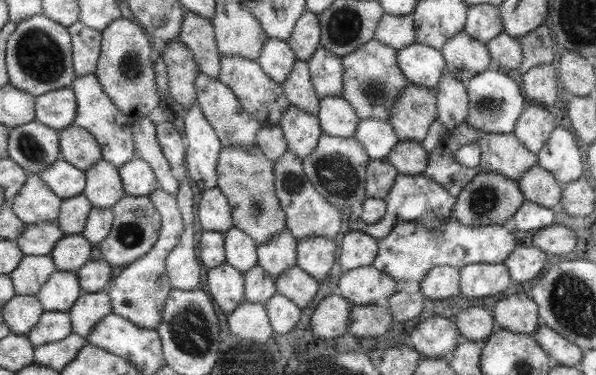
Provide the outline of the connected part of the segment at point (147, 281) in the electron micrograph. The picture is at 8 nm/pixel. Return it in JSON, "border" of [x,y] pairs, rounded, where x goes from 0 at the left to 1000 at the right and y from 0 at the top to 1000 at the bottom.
{"border":[[[262,504],[252,528],[270,573],[270,621],[257,664],[235,685],[233,693],[210,709],[201,731],[186,749],[180,779],[188,795],[188,819],[193,837],[215,848],[240,877],[263,877],[275,856],[277,811],[289,781],[289,752],[282,731],[282,685],[292,659],[304,643],[310,616],[309,584],[299,531],[275,504]]]}

